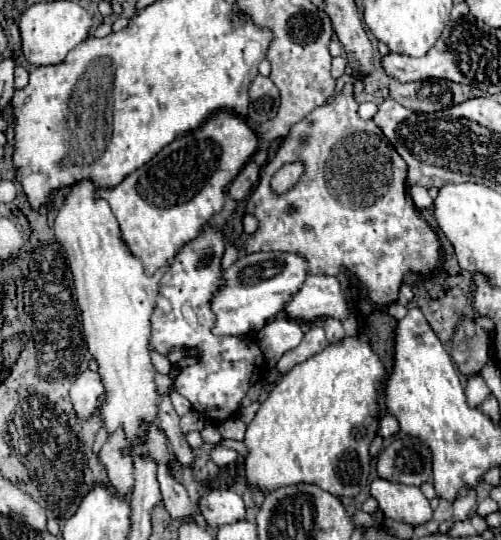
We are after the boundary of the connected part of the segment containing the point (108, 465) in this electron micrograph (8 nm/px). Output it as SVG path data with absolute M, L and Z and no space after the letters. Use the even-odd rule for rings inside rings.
M117 430L113 436L107 438L99 458L109 474L111 484L123 498L129 500L133 494L135 476L133 476L133 460L131 456L125 456L125 452L127 452L127 438L123 438L123 430Z

